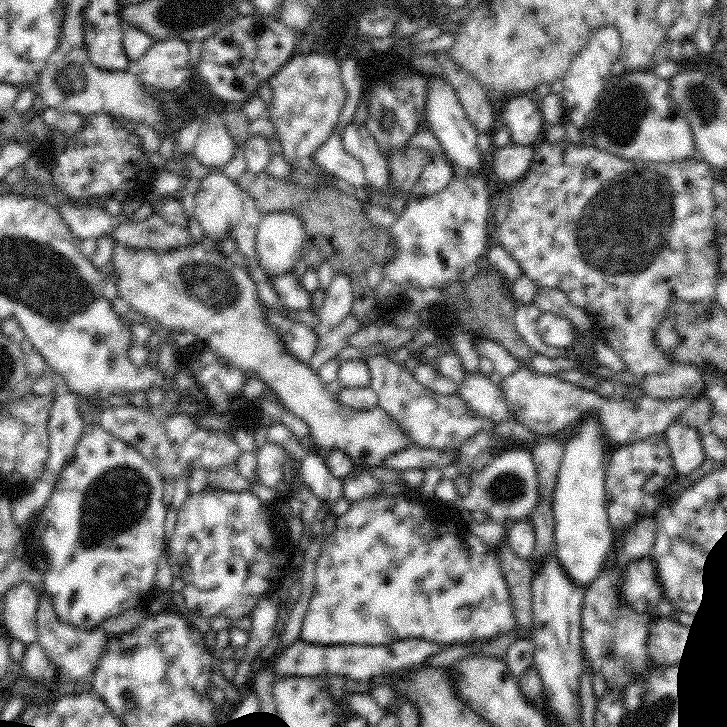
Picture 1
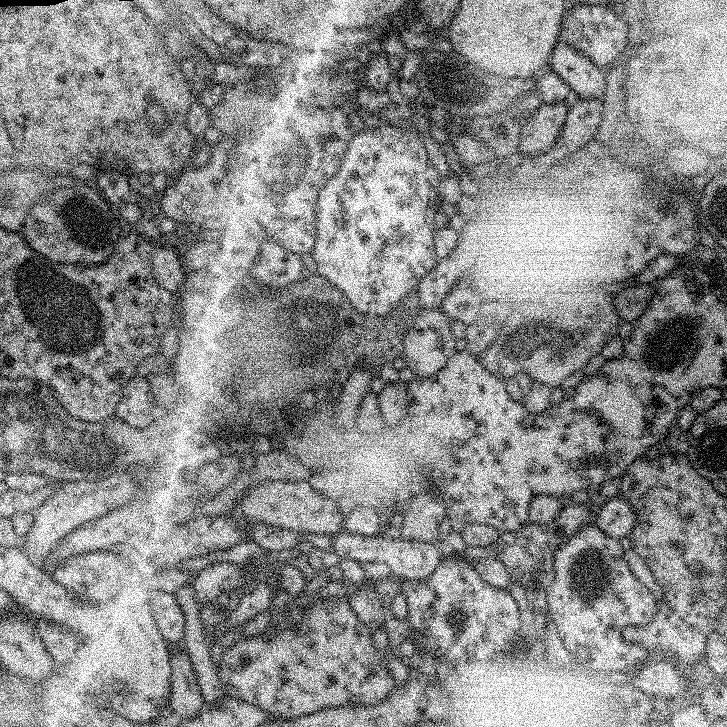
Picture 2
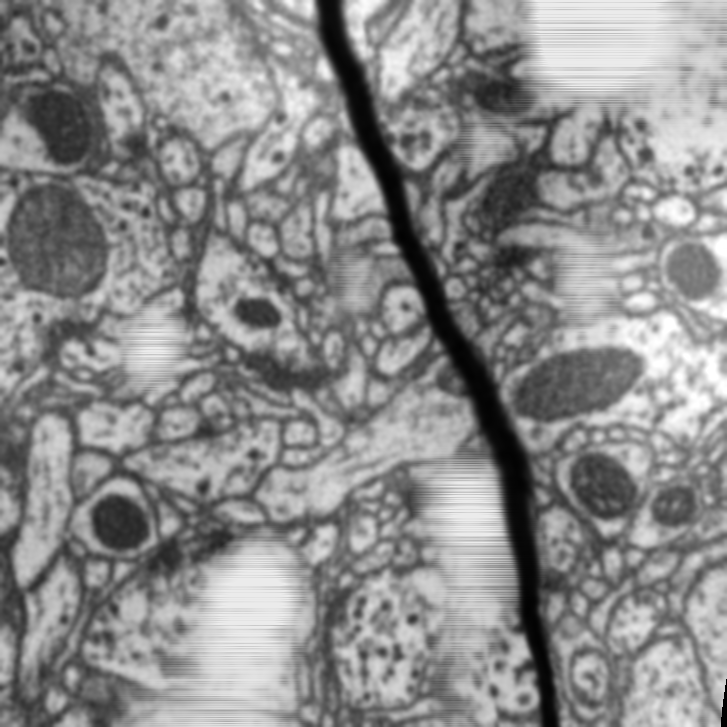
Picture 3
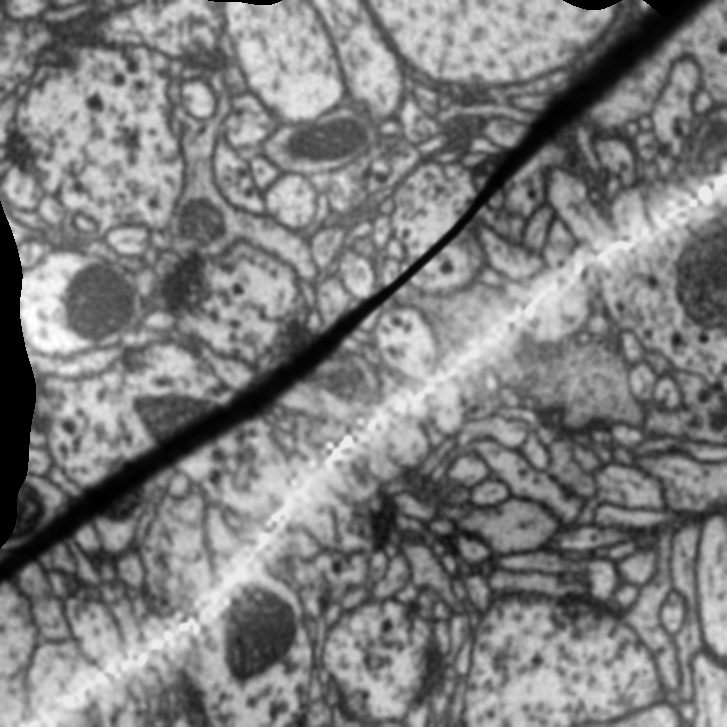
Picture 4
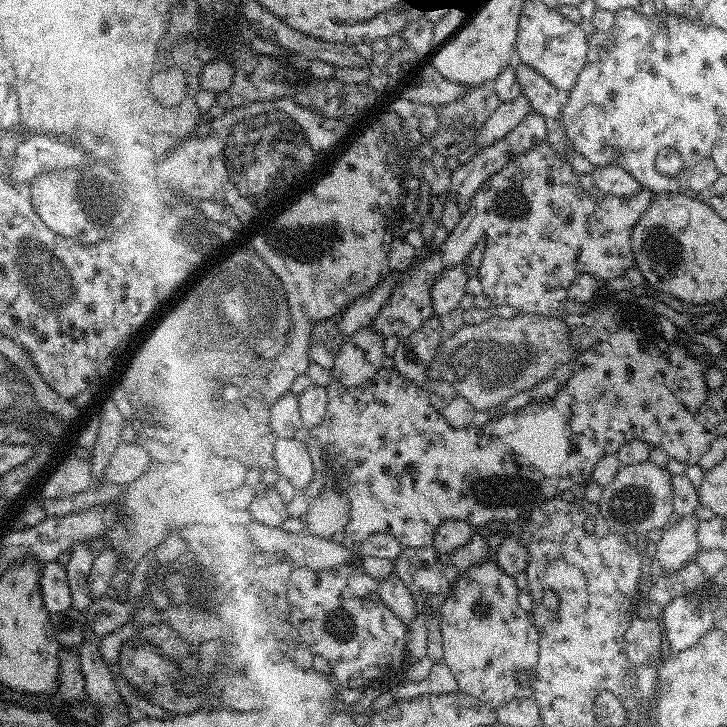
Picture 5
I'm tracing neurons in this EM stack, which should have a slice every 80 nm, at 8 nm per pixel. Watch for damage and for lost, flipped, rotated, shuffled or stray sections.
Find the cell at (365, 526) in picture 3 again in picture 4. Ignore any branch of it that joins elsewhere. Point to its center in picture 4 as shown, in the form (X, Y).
(396, 577)

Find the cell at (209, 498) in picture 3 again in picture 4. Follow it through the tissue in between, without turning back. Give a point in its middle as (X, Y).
(506, 465)

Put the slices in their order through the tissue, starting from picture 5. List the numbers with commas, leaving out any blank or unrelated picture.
5, 2, 4, 1, 3

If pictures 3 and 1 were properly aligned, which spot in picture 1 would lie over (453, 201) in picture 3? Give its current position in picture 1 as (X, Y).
(195, 124)

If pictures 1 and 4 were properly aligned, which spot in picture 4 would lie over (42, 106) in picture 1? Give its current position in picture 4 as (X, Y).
(175, 250)

